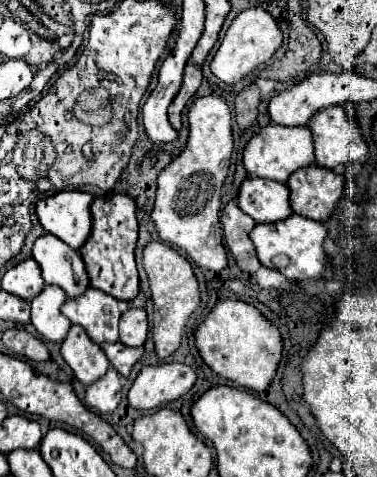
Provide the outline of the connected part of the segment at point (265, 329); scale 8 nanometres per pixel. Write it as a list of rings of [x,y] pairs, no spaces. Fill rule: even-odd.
[[[221,300],[195,332],[195,344],[205,364],[221,378],[253,392],[263,392],[275,378],[281,362],[281,332],[255,306],[241,300]]]

